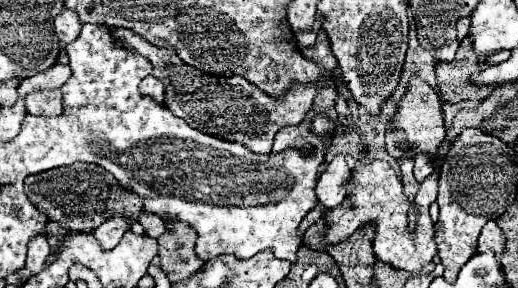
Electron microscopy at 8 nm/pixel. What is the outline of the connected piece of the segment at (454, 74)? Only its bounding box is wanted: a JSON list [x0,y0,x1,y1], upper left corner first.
[436,38,494,104]

